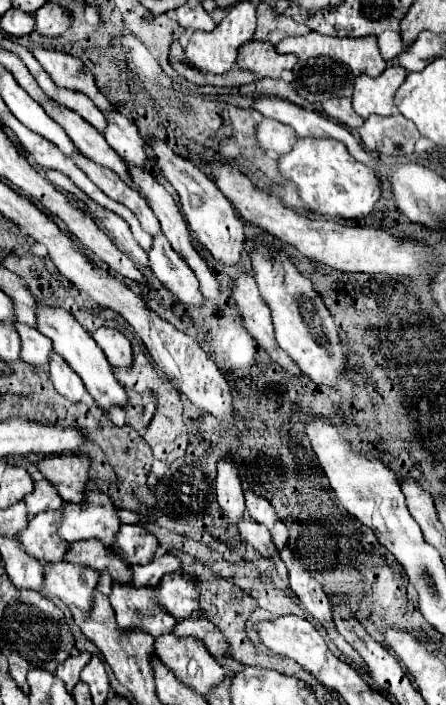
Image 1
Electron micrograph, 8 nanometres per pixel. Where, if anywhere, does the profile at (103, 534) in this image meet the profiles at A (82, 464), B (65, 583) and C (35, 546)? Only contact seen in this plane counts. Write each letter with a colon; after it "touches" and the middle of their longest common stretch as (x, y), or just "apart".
A: touches (80, 501)
B: apart
C: touches (58, 527)

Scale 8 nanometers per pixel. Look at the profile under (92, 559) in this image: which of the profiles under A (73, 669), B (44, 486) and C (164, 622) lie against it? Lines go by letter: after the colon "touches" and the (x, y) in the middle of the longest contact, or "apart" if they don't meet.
A: apart
B: apart
C: touches (121, 582)

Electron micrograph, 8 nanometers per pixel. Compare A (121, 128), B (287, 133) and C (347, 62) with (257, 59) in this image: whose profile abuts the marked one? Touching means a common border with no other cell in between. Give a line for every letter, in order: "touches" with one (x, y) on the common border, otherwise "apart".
A: apart
B: apart
C: touches (287, 53)

